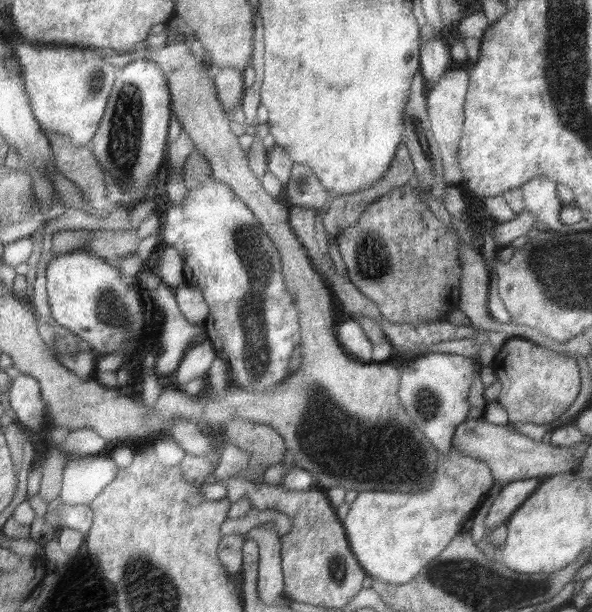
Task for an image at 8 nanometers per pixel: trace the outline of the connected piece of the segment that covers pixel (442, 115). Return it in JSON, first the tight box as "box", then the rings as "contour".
{"box":[426,67,469,186],"contour":[[[465,67],[451,68],[426,93],[428,117],[430,118],[435,140],[439,145],[441,159],[443,159],[444,178],[449,185],[457,186],[464,180],[459,164],[459,141],[463,137],[464,106],[469,82],[469,72],[467,69],[465,70]]]}

